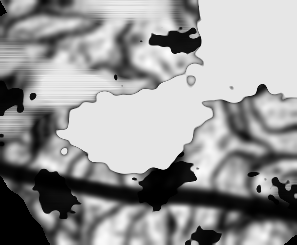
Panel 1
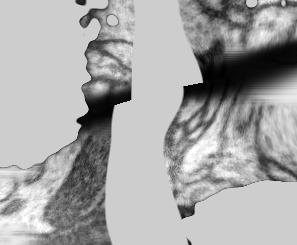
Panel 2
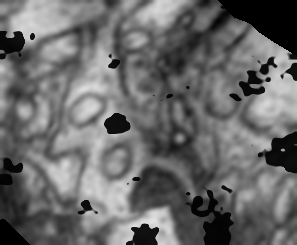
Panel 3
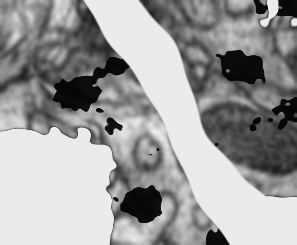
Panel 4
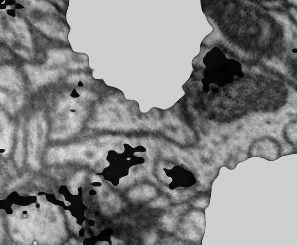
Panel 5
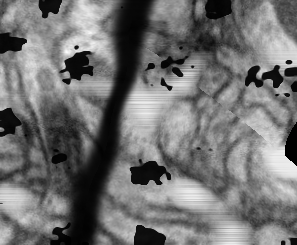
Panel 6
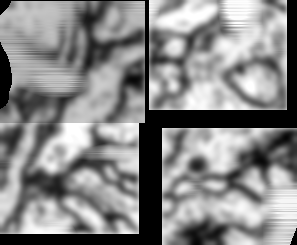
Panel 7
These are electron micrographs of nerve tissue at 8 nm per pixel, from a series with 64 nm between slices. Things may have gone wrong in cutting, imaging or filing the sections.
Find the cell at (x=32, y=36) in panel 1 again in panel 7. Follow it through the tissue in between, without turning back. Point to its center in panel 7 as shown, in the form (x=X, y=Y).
(x=98, y=223)

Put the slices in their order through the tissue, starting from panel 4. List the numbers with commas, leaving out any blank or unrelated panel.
4, 3, 2, 5, 6, 7, 1

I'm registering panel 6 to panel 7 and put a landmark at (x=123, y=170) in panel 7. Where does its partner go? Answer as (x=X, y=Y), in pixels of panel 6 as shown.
(x=187, y=127)

